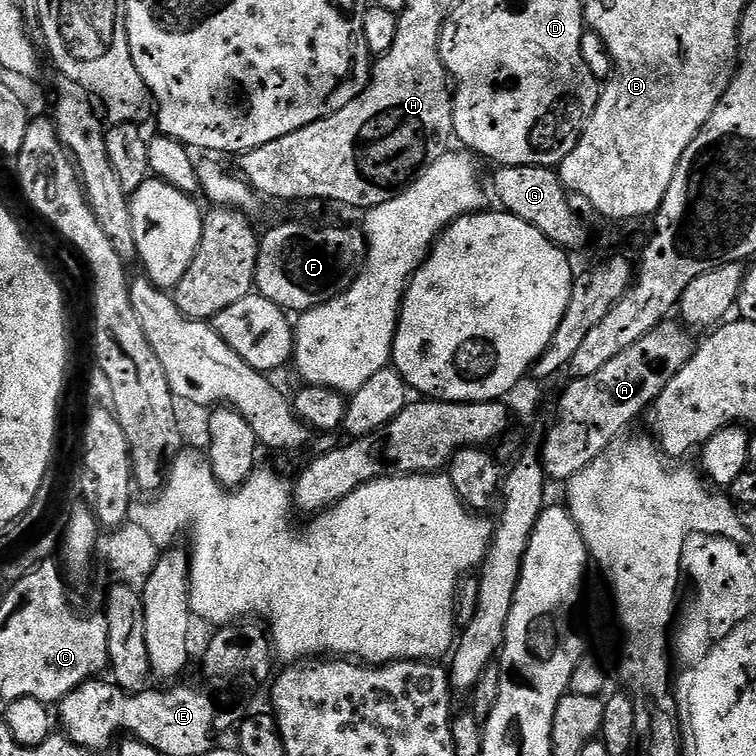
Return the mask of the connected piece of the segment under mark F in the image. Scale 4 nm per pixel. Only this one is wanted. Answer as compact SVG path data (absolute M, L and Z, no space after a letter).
M280 224L260 236L255 291L289 314L309 312L350 287L362 264L364 233L356 228L315 228L312 224Z

